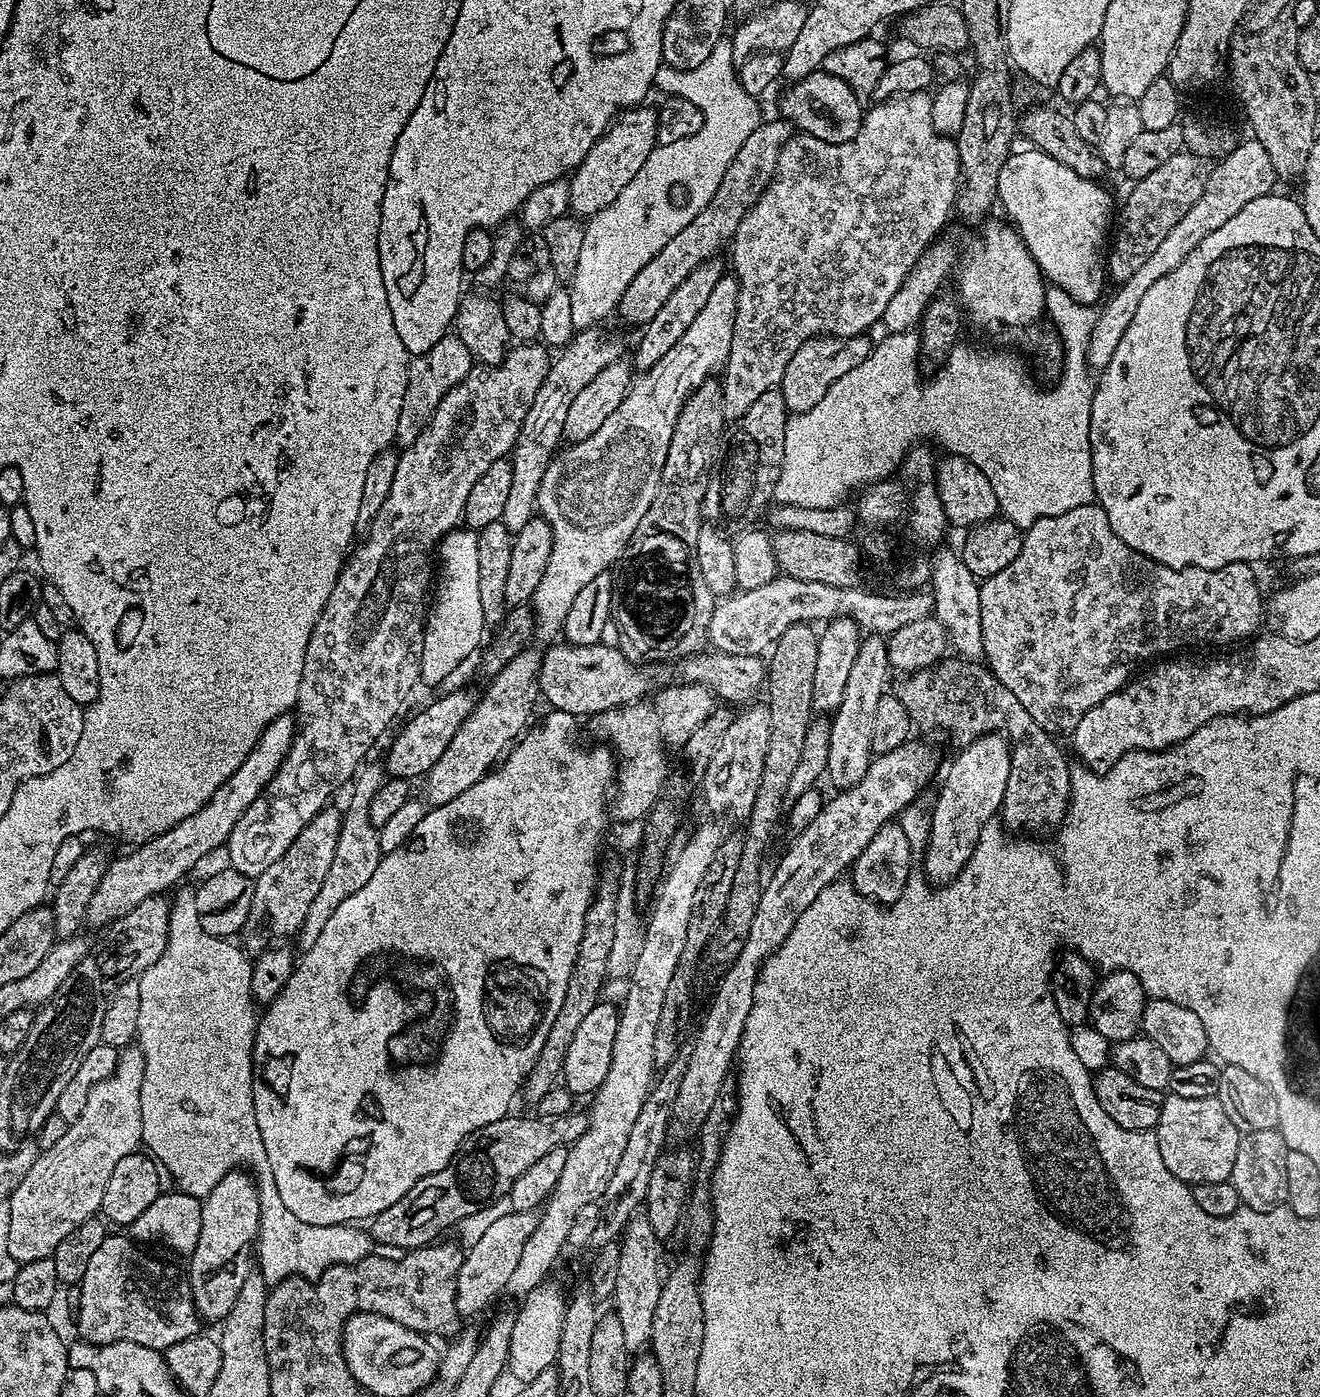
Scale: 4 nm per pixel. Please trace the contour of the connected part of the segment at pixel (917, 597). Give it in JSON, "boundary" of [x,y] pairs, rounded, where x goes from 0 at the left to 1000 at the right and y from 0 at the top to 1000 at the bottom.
{"boundary":[[[590,412],[577,419],[563,422],[546,429],[536,448],[536,460],[542,466],[555,470],[576,470],[589,460],[598,447],[605,445],[627,445],[633,442],[643,441],[652,450],[673,455],[687,446],[705,440],[708,436],[707,427],[703,422],[682,425],[685,427],[670,427],[653,422],[632,420],[620,415],[605,415],[598,412]]]}

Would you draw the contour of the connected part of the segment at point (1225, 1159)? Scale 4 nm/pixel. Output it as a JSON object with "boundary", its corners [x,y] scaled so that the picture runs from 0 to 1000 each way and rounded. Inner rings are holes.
{"boundary":[[[886,784],[880,792],[879,802],[874,808],[879,830],[883,832],[883,838],[889,840],[898,848],[902,849],[911,846],[926,846],[933,845],[935,838],[935,829],[938,829],[938,820],[941,811],[936,808],[935,803],[929,800],[929,795],[926,795],[923,786],[895,786]]]}

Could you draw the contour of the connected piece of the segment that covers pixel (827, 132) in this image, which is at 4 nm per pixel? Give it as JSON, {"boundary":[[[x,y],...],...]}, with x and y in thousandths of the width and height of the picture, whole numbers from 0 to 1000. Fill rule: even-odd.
{"boundary":[[[623,50],[602,58],[591,74],[590,82],[608,97],[623,99],[630,103],[644,102],[650,96],[653,85],[652,69],[638,56],[632,56]]]}

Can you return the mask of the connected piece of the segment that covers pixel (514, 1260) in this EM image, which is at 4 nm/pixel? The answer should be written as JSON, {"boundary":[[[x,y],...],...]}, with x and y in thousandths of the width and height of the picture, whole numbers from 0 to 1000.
{"boundary":[[[383,867],[383,870],[373,873],[367,879],[367,883],[361,886],[352,898],[352,903],[345,913],[345,936],[352,943],[364,939],[378,925],[381,926],[386,918],[386,912],[389,912],[389,906],[392,906],[392,901],[395,901],[395,892],[398,892],[398,886],[405,883],[405,878],[408,873],[406,868]]]}

